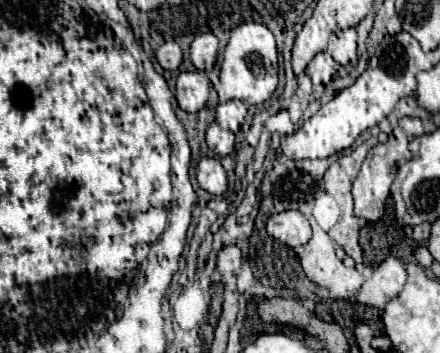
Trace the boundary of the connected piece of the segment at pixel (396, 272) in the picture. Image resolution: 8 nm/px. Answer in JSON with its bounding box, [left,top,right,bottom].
[358,257,406,309]

